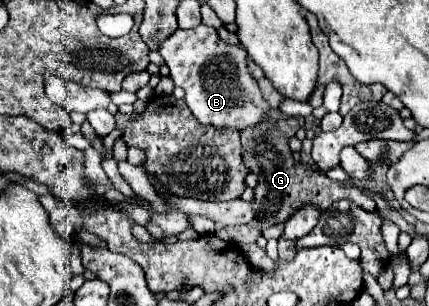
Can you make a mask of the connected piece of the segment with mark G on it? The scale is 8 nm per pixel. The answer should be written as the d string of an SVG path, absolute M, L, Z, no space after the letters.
M270 110L270 114L262 120L262 124L242 132L244 164L250 166L250 172L258 176L258 186L254 188L254 200L252 200L256 220L262 226L284 224L302 206L314 204L320 212L324 212L332 202L342 198L350 200L352 204L358 204L366 212L374 212L376 202L370 196L366 196L358 186L330 180L324 172L318 172L308 164L294 162L292 152L288 148L288 140L294 136L294 132L300 126L304 126L304 118L300 116L294 118L294 116L286 116L280 110Z

